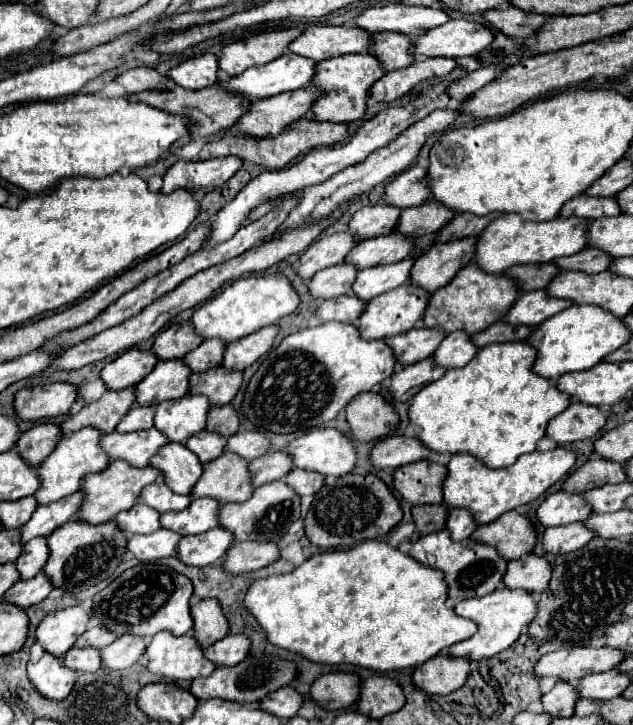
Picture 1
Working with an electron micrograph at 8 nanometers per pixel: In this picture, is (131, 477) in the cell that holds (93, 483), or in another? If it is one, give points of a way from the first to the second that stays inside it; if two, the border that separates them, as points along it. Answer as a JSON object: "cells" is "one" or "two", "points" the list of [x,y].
{"cells":"one","points":[[126,485]]}

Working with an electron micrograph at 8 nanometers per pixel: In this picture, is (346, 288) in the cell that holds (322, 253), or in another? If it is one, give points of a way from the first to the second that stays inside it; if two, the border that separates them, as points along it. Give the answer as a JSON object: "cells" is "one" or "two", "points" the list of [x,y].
{"cells":"two","points":[[308,283],[314,277],[314,274],[316,274],[316,272],[324,270],[324,268],[330,268],[330,266],[336,266],[336,264],[345,263]]}

